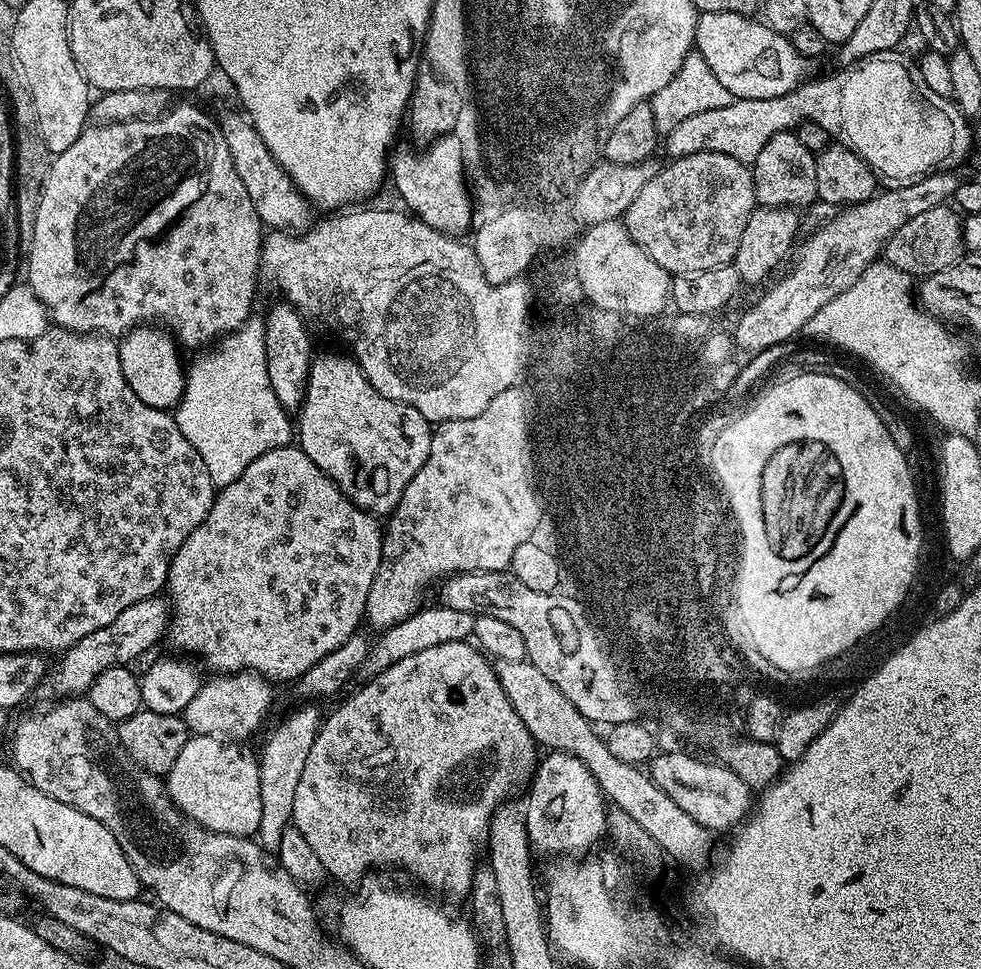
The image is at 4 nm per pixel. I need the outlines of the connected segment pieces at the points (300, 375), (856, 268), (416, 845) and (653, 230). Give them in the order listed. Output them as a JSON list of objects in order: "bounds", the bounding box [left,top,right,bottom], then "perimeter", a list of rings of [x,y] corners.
[{"bounds":[263,302,314,414],"perimeter":[[[287,302],[279,303],[269,310],[268,317],[263,317],[264,341],[270,386],[274,386],[274,394],[285,412],[292,414],[304,405],[304,395],[308,389],[308,372],[314,359],[311,340],[313,337],[298,310]]]},{"bounds":[732,173,953,354],"perimeter":[[[936,173],[910,187],[885,189],[864,203],[845,207],[842,214],[809,238],[794,268],[743,314],[732,331],[735,347],[747,354],[755,354],[795,339],[794,336],[807,327],[810,318],[822,306],[848,290],[866,266],[877,261],[885,244],[898,229],[918,214],[939,208],[953,197],[953,178],[950,174]]]},{"bounds":[291,643,538,900],"perimeter":[[[466,643],[438,645],[394,662],[384,671],[373,675],[372,681],[362,685],[345,704],[338,705],[329,716],[327,713],[316,737],[316,744],[306,762],[306,770],[302,770],[298,790],[294,794],[291,823],[295,831],[300,832],[306,842],[310,842],[310,846],[314,846],[314,854],[318,854],[325,873],[331,879],[333,876],[334,879],[348,884],[352,880],[352,872],[360,872],[367,864],[373,864],[376,868],[401,868],[406,875],[413,876],[421,884],[421,889],[429,888],[424,890],[429,893],[437,892],[432,893],[437,897],[464,900],[471,893],[472,879],[481,859],[479,856],[482,856],[488,843],[492,817],[505,801],[515,797],[512,795],[520,787],[523,789],[531,781],[538,763],[538,745],[530,730],[526,730],[522,718],[518,718],[518,710],[510,706],[510,698],[506,698],[506,690],[502,690],[489,657],[481,652],[479,647]]]},{"bounds":[628,150,758,277],"perimeter":[[[711,150],[681,156],[668,163],[672,164],[648,177],[642,190],[638,190],[638,198],[634,198],[634,202],[628,207],[628,232],[648,256],[654,258],[654,262],[658,262],[658,266],[665,268],[673,277],[729,267],[738,254],[742,230],[746,230],[750,214],[758,207],[751,167],[743,160],[735,160]]]}]

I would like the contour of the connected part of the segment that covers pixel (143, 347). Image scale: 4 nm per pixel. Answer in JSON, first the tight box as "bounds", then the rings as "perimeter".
{"bounds":[119,326,186,410],"perimeter":[[[141,326],[132,329],[119,341],[120,361],[122,362],[122,374],[126,374],[126,382],[146,406],[154,406],[165,410],[175,409],[180,399],[184,397],[184,381],[186,379],[185,365],[180,365],[180,352],[177,341],[163,327]]]}

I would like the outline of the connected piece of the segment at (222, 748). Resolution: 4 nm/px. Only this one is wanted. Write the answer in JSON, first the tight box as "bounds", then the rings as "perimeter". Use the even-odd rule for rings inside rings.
{"bounds":[166,735,262,837],"perimeter":[[[189,735],[182,754],[166,774],[168,797],[179,812],[189,816],[196,824],[208,828],[211,832],[245,837],[255,837],[262,812],[262,794],[260,793],[260,762],[255,755],[243,752],[239,743],[223,744],[214,737]]]}

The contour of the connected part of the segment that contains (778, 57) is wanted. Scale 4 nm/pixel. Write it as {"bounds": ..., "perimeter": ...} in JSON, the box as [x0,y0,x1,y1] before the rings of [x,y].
{"bounds":[695,12,810,100],"perimeter":[[[706,12],[696,21],[695,51],[710,66],[714,78],[722,84],[735,99],[769,100],[785,96],[809,79],[810,60],[795,49],[787,35],[776,32],[759,19],[748,20],[747,15],[738,12]]]}

